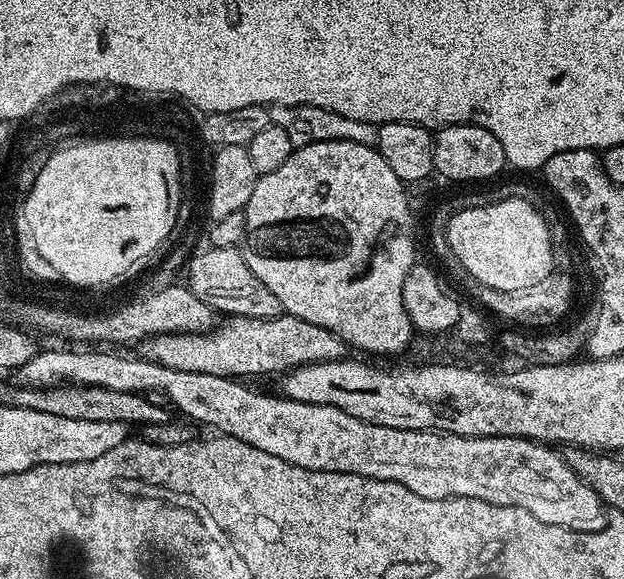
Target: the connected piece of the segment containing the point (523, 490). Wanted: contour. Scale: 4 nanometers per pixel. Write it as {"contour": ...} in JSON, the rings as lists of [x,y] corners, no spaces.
{"contour":[[[65,347],[69,349],[47,349],[44,351],[36,352],[36,355],[33,359],[29,359],[29,363],[25,363],[21,366],[19,370],[17,370],[17,377],[20,377],[22,384],[24,386],[33,388],[33,389],[42,389],[44,387],[50,387],[53,385],[57,385],[60,383],[70,383],[72,385],[92,385],[93,387],[105,387],[109,391],[121,391],[122,393],[141,393],[146,395],[151,391],[163,391],[165,395],[168,396],[170,404],[174,406],[176,410],[180,409],[181,412],[184,413],[185,416],[188,417],[191,421],[200,421],[203,425],[208,425],[211,428],[211,431],[218,431],[220,434],[236,437],[237,439],[241,439],[245,443],[249,443],[249,447],[257,447],[257,451],[269,451],[269,455],[277,455],[277,459],[285,459],[285,463],[293,463],[293,467],[297,471],[303,471],[303,469],[308,469],[311,473],[319,473],[326,475],[329,473],[352,473],[353,475],[361,475],[362,477],[372,477],[373,479],[381,479],[385,483],[390,483],[392,485],[400,485],[401,487],[409,487],[409,491],[413,491],[413,495],[421,495],[425,499],[449,499],[450,497],[476,497],[477,499],[481,499],[485,503],[493,503],[494,505],[508,505],[509,507],[521,507],[526,511],[527,514],[533,515],[537,519],[541,519],[541,523],[549,523],[550,525],[560,525],[561,527],[565,527],[566,529],[571,529],[573,531],[581,531],[582,533],[592,533],[593,531],[601,531],[604,527],[607,526],[607,518],[608,514],[605,512],[605,506],[602,501],[600,501],[598,495],[592,491],[588,485],[585,483],[581,483],[581,479],[577,479],[577,475],[574,473],[572,469],[568,467],[565,463],[565,459],[563,458],[562,452],[556,451],[552,446],[546,443],[540,443],[538,441],[527,441],[524,437],[466,437],[465,435],[453,435],[452,433],[432,433],[429,429],[398,429],[397,427],[377,427],[373,423],[365,423],[361,419],[353,419],[353,415],[345,415],[345,411],[341,411],[337,407],[329,407],[328,405],[314,405],[313,403],[301,403],[300,401],[291,401],[288,397],[282,395],[274,395],[275,397],[270,397],[267,393],[258,393],[255,389],[250,389],[250,384],[244,383],[239,379],[232,379],[229,377],[218,377],[217,375],[205,375],[204,373],[198,373],[197,371],[177,371],[176,369],[166,369],[165,367],[161,367],[157,363],[153,363],[152,361],[145,361],[142,357],[138,355],[132,355],[132,357],[122,357],[119,353],[98,353],[98,348],[95,347],[83,347],[80,353],[74,353],[74,348]]]}

